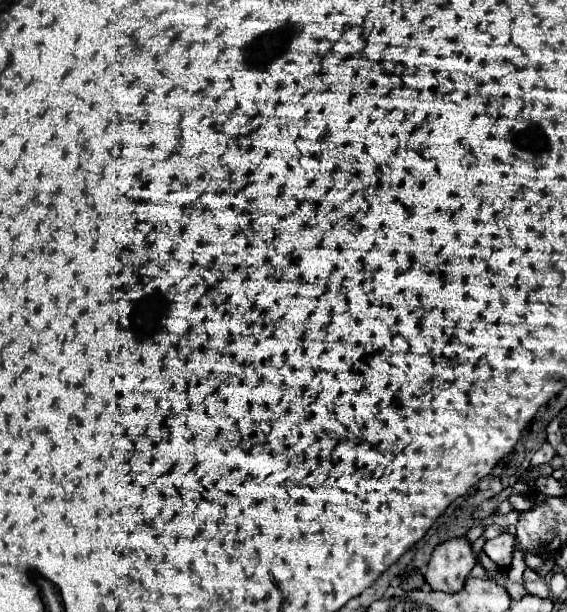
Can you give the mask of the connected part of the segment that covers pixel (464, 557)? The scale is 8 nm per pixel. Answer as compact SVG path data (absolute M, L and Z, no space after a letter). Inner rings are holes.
M464 536L450 538L434 548L424 578L432 590L458 592L462 590L474 564L476 558L472 554L472 544Z

